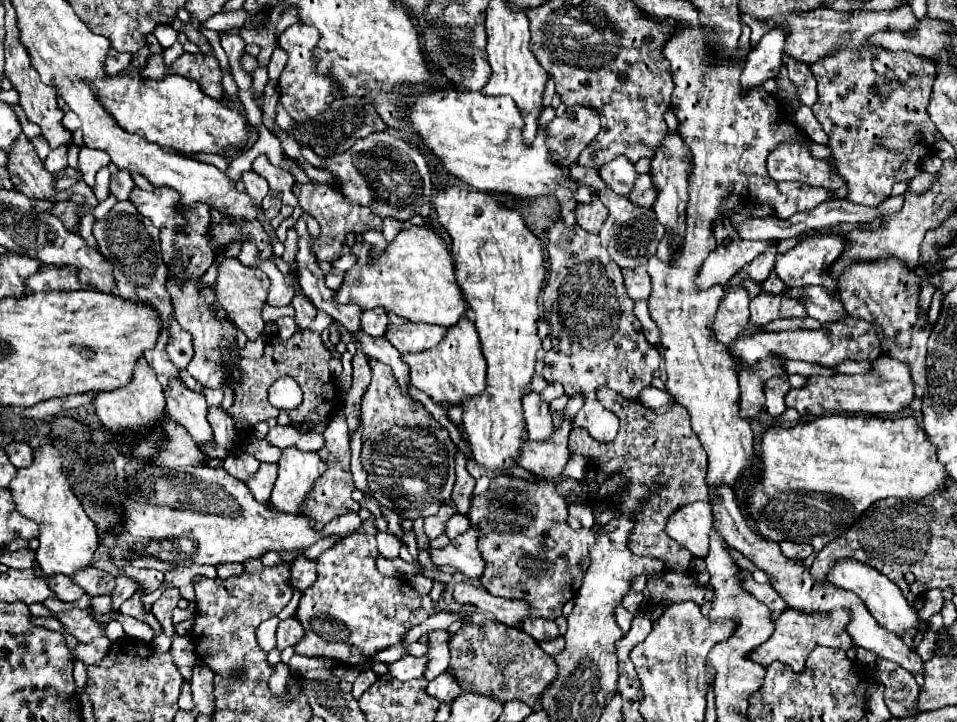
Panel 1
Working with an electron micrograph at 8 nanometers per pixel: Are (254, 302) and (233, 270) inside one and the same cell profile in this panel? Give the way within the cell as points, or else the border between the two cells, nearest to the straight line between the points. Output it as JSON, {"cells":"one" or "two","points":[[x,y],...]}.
{"cells":"one","points":[[246,285]]}

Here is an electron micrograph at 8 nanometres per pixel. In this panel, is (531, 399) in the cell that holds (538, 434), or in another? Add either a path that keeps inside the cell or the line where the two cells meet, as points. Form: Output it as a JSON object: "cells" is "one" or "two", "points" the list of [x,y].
{"cells":"one","points":[[531,417]]}

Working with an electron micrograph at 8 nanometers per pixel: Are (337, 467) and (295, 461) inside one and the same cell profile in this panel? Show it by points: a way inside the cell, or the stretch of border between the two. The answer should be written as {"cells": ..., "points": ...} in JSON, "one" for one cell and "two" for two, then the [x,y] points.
{"cells":"two","points":[[302,514],[305,501],[309,499],[309,493],[313,491],[317,481],[326,472],[327,468],[326,463],[318,456],[317,451]]}

